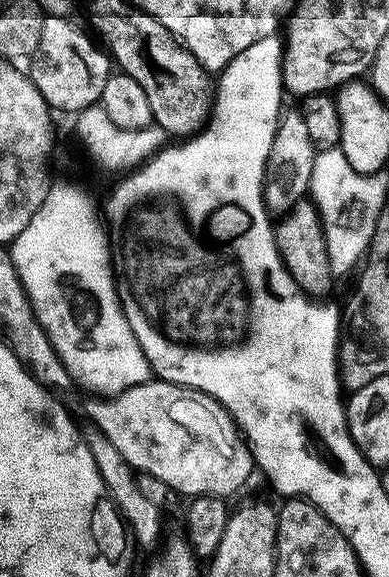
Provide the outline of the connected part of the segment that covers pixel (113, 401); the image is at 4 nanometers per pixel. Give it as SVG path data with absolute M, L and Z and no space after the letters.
M151 379L140 383L136 387L128 387L123 393L115 393L113 395L103 396L98 401L90 401L86 405L86 413L90 416L89 424L107 437L109 443L120 451L120 455L124 457L131 468L139 474L148 474L160 479L161 483L167 485L169 490L174 490L181 494L183 498L193 499L196 497L221 497L230 499L230 496L245 483L250 477L250 472L255 472L254 455L250 452L250 446L243 434L240 432L234 416L223 407L216 399L212 399L206 393L201 393L199 389L186 389L182 385L174 385L171 381L161 379Z

